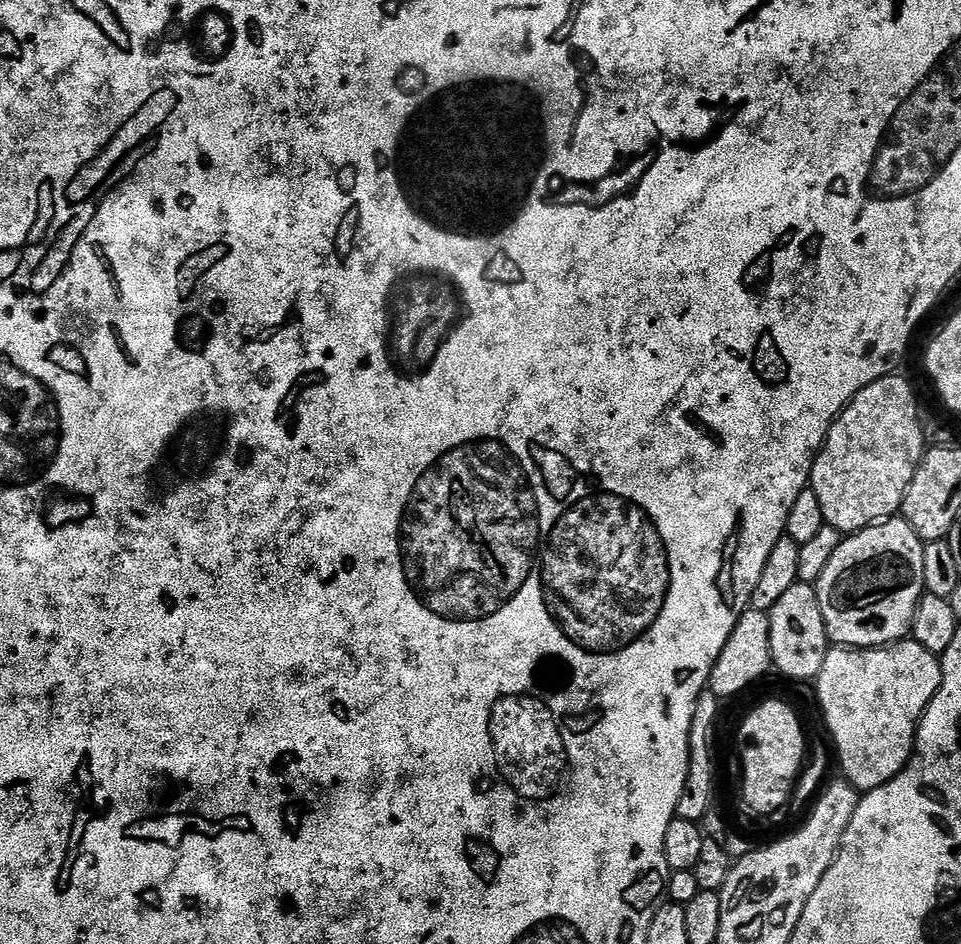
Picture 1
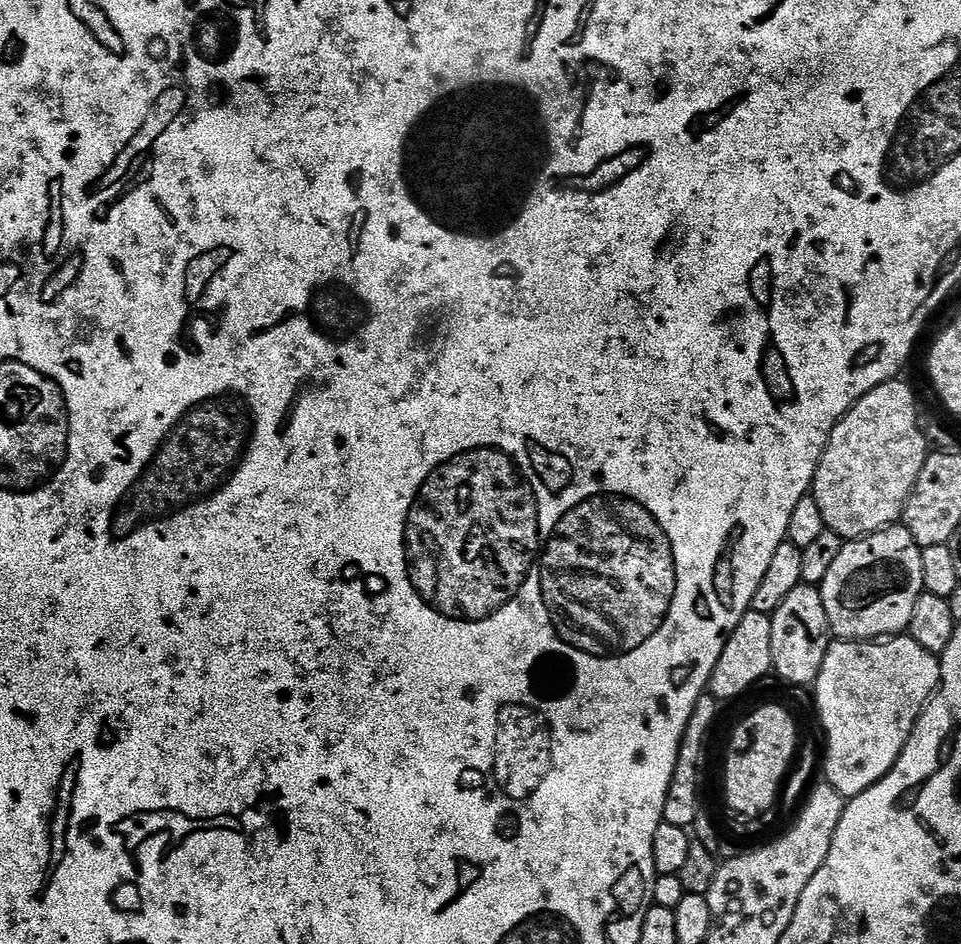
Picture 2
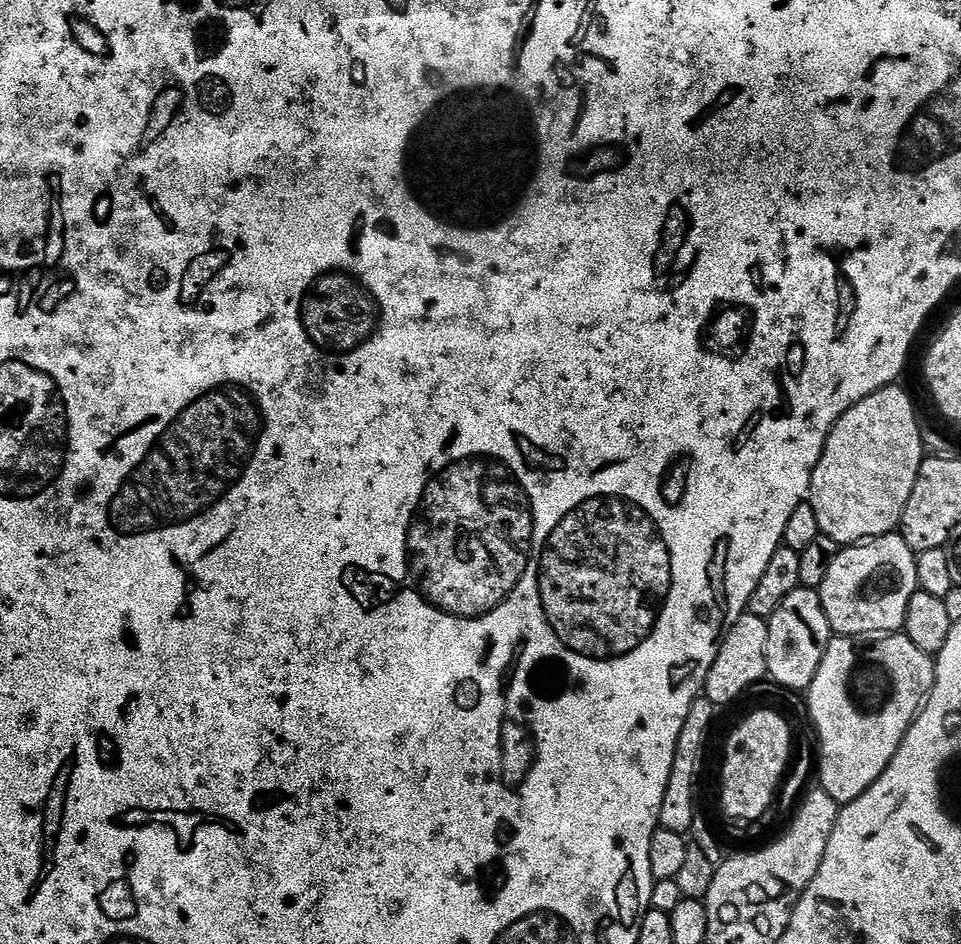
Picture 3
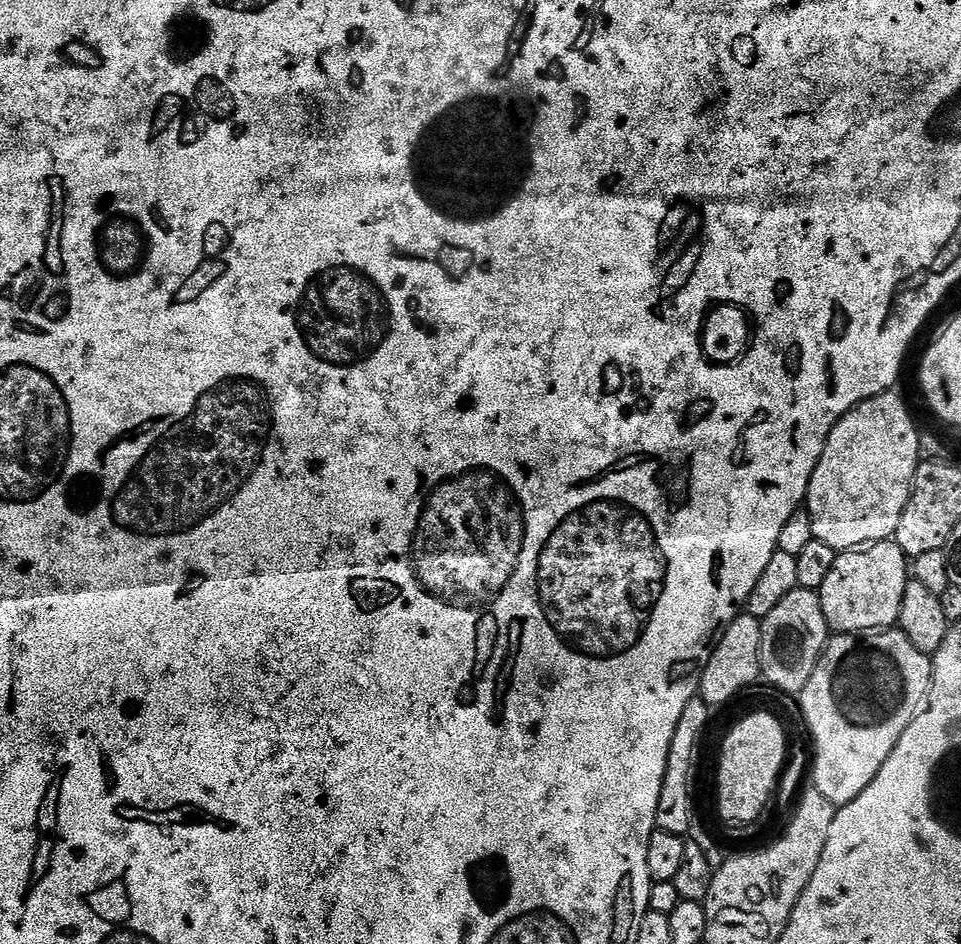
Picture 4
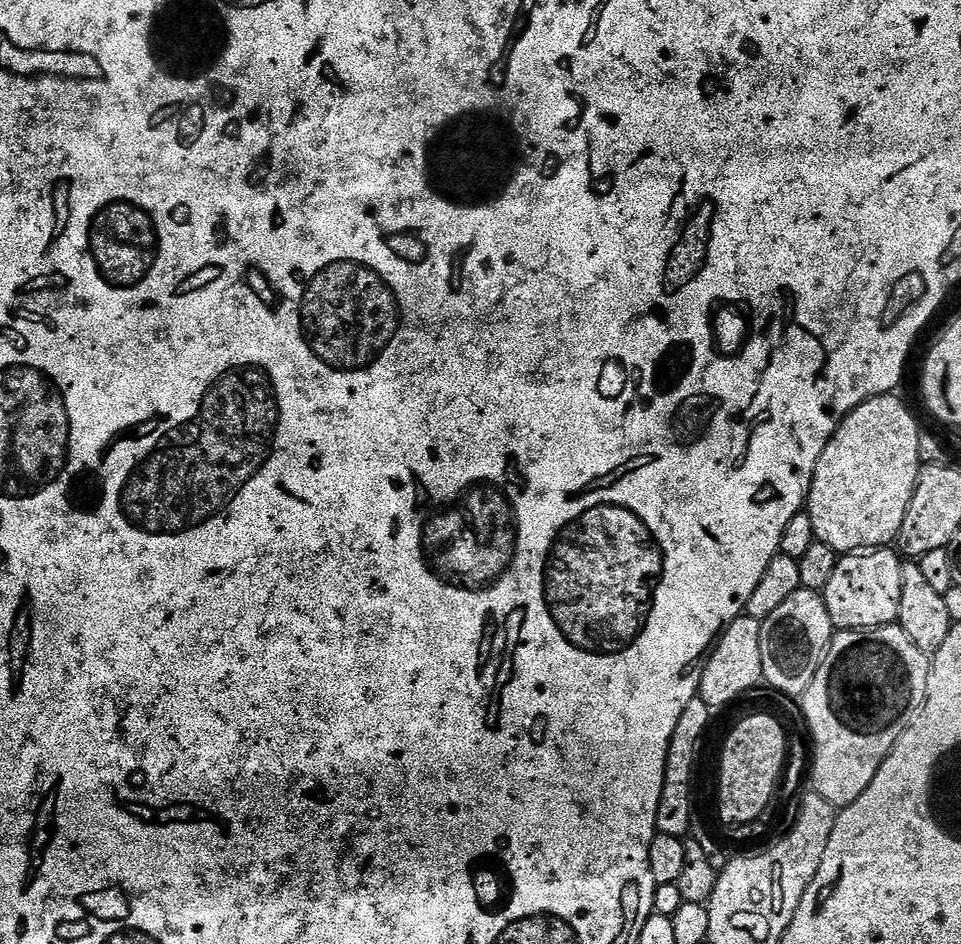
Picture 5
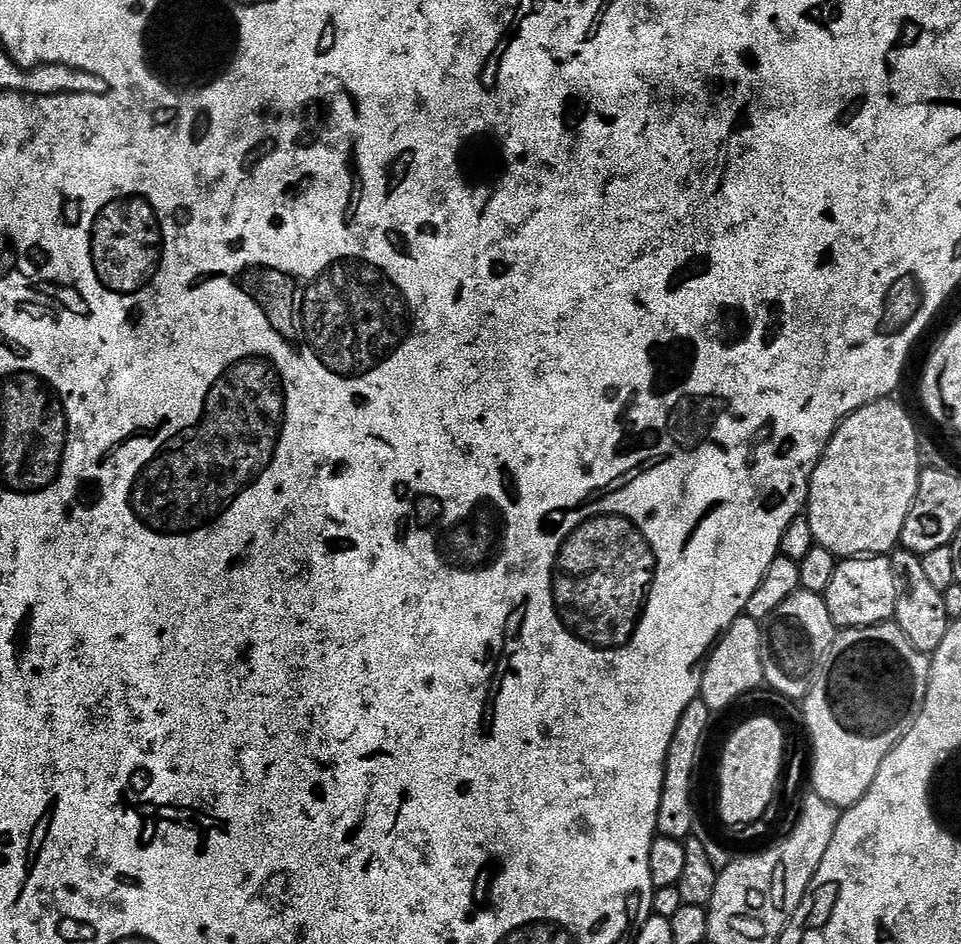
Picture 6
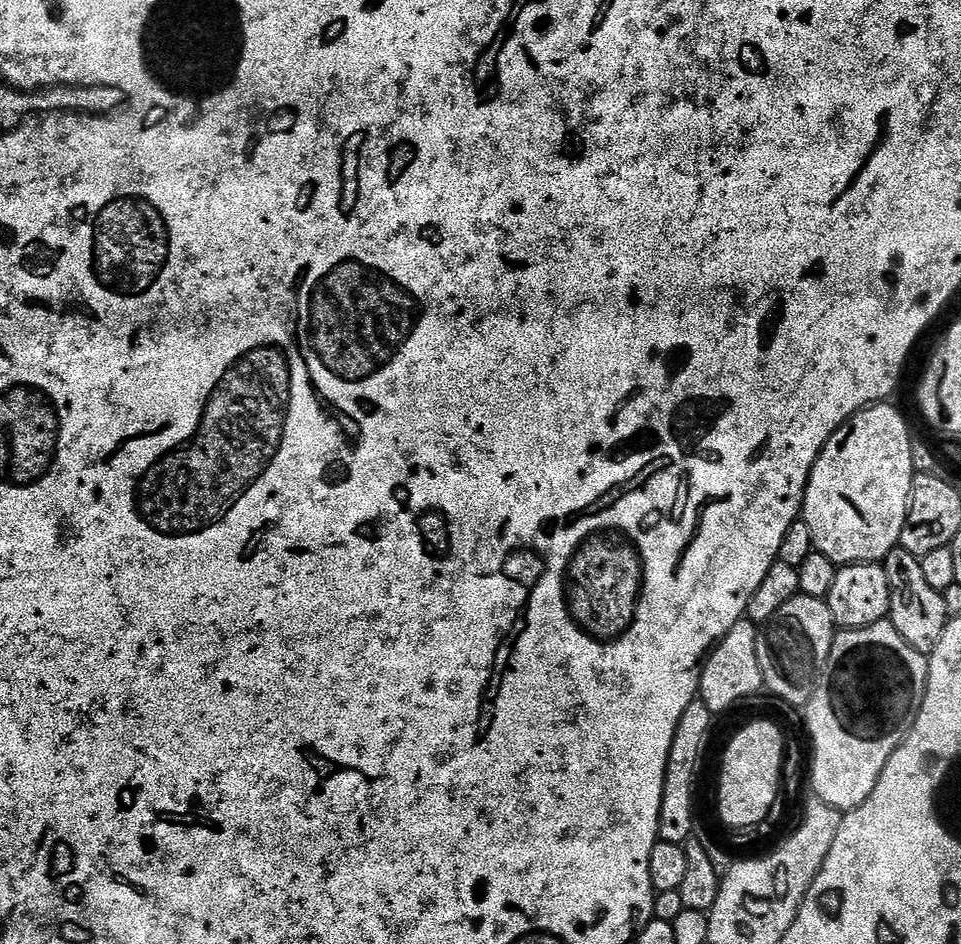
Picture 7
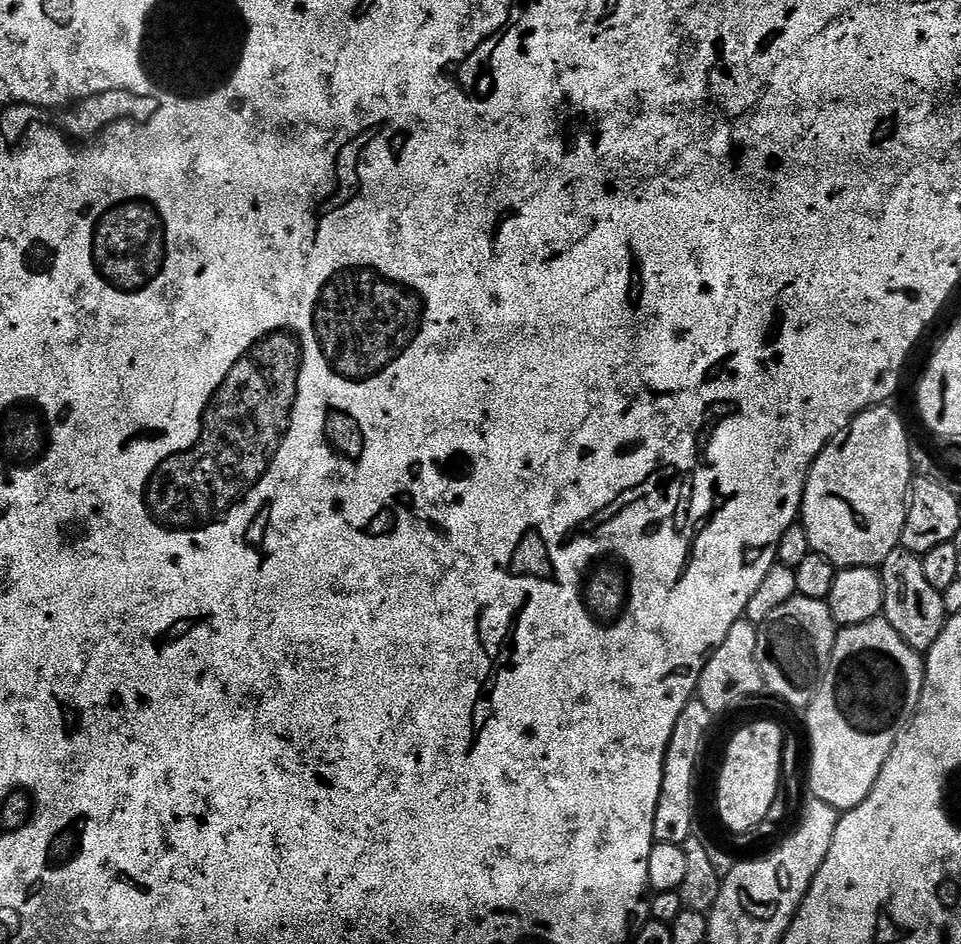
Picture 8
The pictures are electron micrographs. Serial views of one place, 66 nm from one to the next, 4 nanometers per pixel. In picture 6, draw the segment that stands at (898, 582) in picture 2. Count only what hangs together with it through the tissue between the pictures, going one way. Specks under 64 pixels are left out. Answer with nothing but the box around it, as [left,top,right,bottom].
[826,555,896,629]

